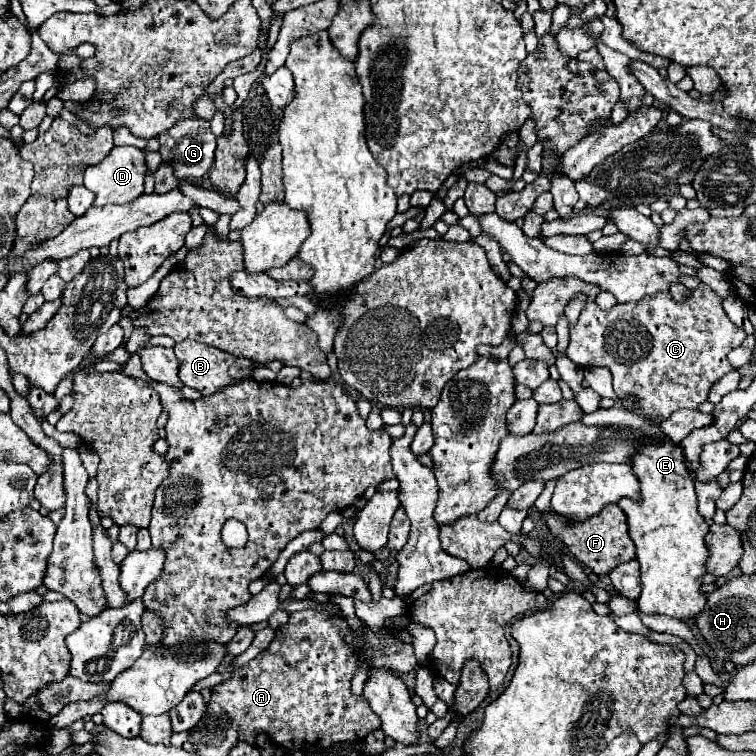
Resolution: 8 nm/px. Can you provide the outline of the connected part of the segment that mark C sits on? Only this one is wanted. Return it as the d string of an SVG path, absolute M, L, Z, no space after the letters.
M552 278L534 290L534 294L564 294L564 302L578 292L586 296L586 308L576 326L570 326L566 356L578 366L606 366L614 376L618 398L626 394L640 398L640 408L636 410L640 416L662 422L678 408L696 408L708 398L710 388L734 370L726 354L744 342L746 332L730 322L722 308L722 298L706 284L692 290L686 304L678 304L670 292L658 292L642 298L642 302L616 304L606 312L594 306L598 288L582 284L578 278Z

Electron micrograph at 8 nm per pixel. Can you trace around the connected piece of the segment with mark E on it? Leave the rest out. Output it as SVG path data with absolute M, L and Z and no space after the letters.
M642 440L640 444L630 456L632 472L640 482L640 498L622 498L618 502L628 518L630 538L636 544L636 558L640 560L642 594L638 608L642 612L692 620L706 606L704 594L698 592L698 578L704 574L704 562L708 558L704 544L708 524L696 510L698 498L682 446L670 440L660 444Z

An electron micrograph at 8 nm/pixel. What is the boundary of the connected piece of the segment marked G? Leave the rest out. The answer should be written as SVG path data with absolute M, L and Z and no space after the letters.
M188 118L184 122L176 122L170 130L158 134L162 162L174 168L178 178L202 178L214 166L214 150L216 150L216 136L210 130L210 122L202 118Z

